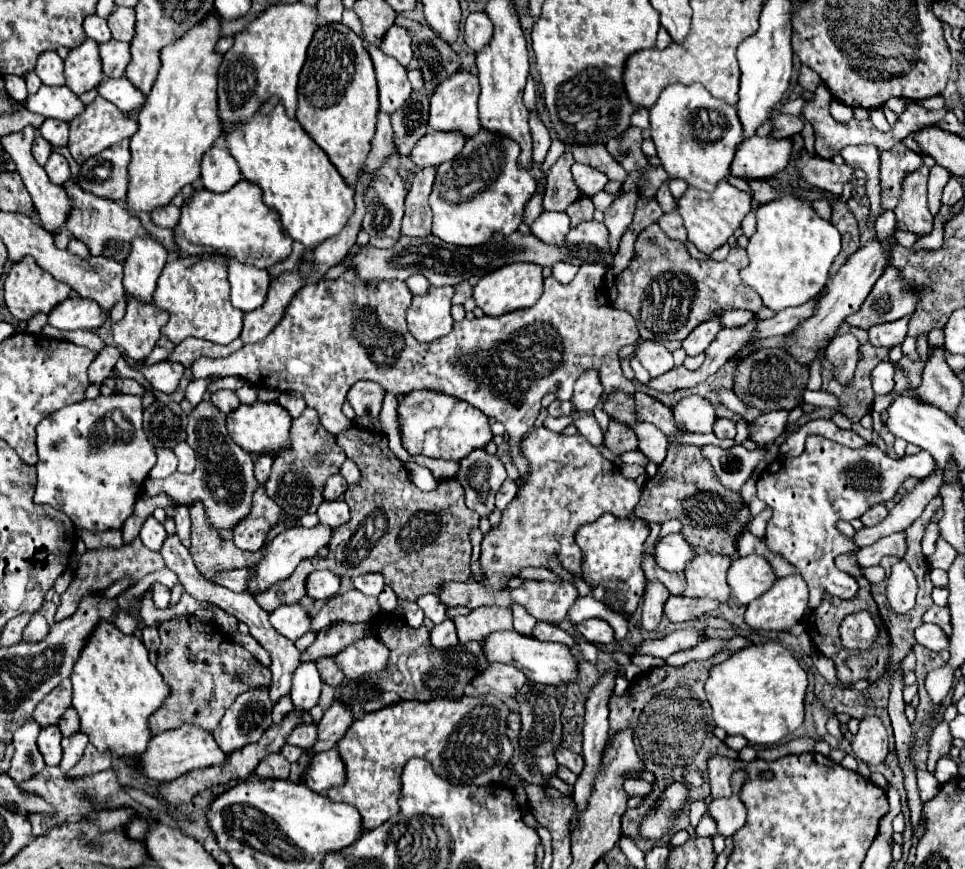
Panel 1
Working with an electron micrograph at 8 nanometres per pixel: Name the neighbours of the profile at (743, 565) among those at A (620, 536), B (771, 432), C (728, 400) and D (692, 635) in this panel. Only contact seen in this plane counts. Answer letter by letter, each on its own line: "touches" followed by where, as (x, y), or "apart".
A: apart
B: apart
C: apart
D: apart

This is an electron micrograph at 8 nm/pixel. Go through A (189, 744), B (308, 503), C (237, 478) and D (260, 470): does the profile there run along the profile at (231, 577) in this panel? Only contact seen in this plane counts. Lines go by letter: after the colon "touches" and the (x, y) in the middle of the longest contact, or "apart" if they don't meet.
A: apart
B: apart
C: apart
D: apart

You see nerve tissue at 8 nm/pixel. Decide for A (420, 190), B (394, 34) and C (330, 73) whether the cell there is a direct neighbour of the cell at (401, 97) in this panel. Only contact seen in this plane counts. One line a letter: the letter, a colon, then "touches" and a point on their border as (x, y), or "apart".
A: apart
B: touches (391, 56)
C: touches (375, 75)

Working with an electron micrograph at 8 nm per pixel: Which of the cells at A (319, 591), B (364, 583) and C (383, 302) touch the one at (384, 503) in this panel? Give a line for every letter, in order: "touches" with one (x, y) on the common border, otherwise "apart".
A: touches (319, 569)
B: touches (372, 572)
C: touches (344, 429)

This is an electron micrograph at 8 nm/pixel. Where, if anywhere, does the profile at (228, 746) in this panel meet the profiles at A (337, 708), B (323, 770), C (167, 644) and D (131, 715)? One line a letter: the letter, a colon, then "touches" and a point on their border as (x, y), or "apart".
A: apart
B: apart
C: touches (234, 699)
D: apart

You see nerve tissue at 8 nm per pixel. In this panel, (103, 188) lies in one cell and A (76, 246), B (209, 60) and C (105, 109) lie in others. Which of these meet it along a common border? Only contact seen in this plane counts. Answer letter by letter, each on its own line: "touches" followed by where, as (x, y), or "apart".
A: apart
B: touches (127, 168)
C: touches (104, 149)

